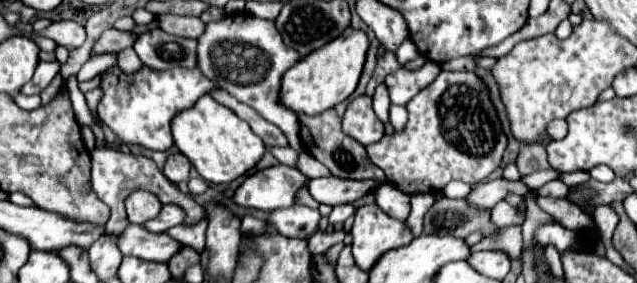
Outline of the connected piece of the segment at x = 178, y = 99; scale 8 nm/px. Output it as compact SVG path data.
M142 64L142 68L134 74L122 72L120 66L108 68L106 72L102 72L100 88L104 96L98 104L98 116L122 144L140 144L150 150L170 150L170 118L178 110L192 106L200 96L218 90L218 84L202 76L198 68L170 68L160 72Z

